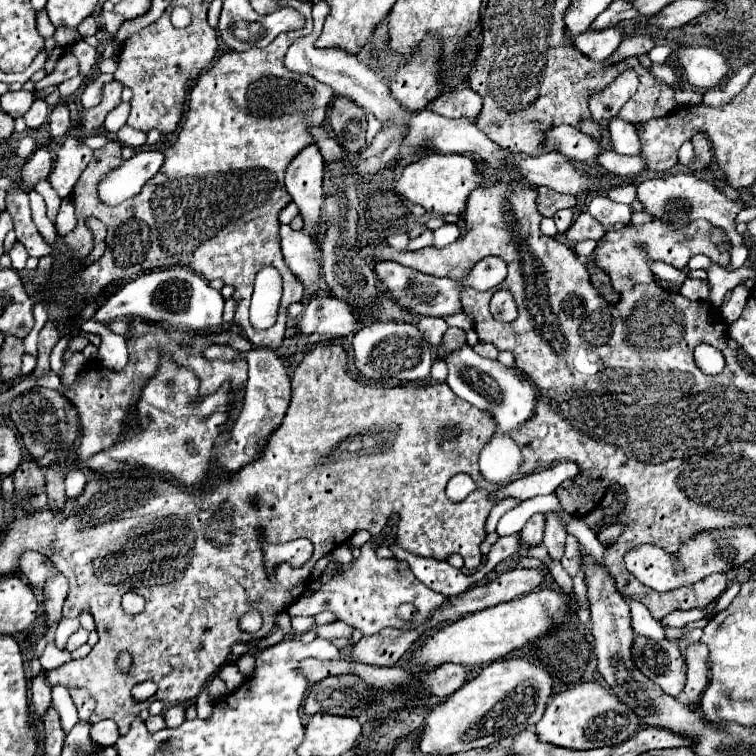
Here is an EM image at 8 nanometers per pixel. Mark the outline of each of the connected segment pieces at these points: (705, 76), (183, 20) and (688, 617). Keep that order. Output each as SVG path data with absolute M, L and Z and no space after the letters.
M684 48L678 52L686 80L702 90L716 88L728 76L728 60L712 48Z
M176 7L171 12L171 22L177 28L186 28L191 22L191 15L184 7Z
M674 610L670 612L666 618L662 618L660 622L664 626L674 626L674 628L682 628L682 626L688 626L692 622L698 622L702 618L708 618L712 616L712 612L708 610Z

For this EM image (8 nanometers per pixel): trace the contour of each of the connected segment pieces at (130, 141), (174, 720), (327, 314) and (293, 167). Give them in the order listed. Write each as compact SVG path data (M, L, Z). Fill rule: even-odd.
M122 126L116 134L116 138L124 144L124 146L132 146L132 148L138 148L146 142L146 132L140 132L140 130L134 130L130 126Z
M176 704L176 706L170 706L166 712L164 712L164 720L166 720L166 726L168 728L178 728L178 724L184 722L184 704Z
M318 296L306 304L298 330L302 334L342 338L358 332L358 320L360 316L356 316L346 302L334 296Z
M316 144L306 146L286 168L286 190L300 210L300 216L304 220L302 230L310 234L312 240L318 240L318 222L324 200L322 176L324 160Z

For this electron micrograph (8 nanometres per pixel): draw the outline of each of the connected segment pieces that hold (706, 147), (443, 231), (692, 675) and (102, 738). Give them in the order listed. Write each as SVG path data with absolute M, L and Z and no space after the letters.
M696 132L692 136L692 146L694 146L694 162L688 166L690 172L702 172L706 170L706 166L712 160L712 150L710 150L710 142L706 140L706 136L702 132Z
M446 224L438 230L434 230L434 240L432 240L432 246L436 248L442 248L450 242L454 242L458 238L458 226L456 224Z
M690 642L686 646L686 664L688 664L688 682L684 686L684 702L692 708L698 706L700 694L708 684L708 648L702 642Z
M102 720L102 722L96 722L92 724L90 728L90 738L98 744L98 746L110 746L110 744L116 744L118 740L118 728L112 720Z

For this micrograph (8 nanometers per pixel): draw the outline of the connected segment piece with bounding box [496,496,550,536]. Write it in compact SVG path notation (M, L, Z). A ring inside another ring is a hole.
M536 496L536 498L524 500L522 504L514 506L512 510L508 510L508 512L500 518L500 522L498 522L498 526L496 526L498 536L508 536L508 534L520 532L522 526L526 524L526 520L528 520L532 514L536 514L536 512L548 514L548 512L546 512L546 510L550 510L550 508L548 508L548 500L546 500L546 504L544 504L544 500L546 500L546 496Z

